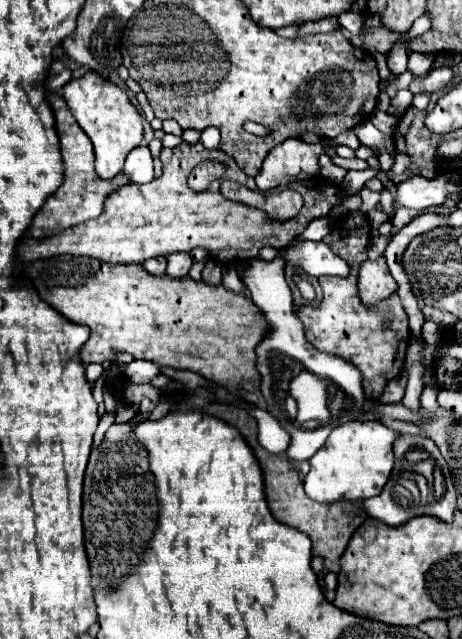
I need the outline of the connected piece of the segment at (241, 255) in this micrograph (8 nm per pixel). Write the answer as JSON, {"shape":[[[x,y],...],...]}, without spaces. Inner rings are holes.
{"shape":[[[198,142],[194,146],[182,144],[178,148],[162,148],[159,158],[162,160],[160,178],[142,186],[122,186],[106,198],[104,210],[98,218],[72,226],[62,234],[42,240],[28,236],[22,238],[16,246],[16,258],[22,262],[34,262],[70,254],[98,258],[108,264],[144,264],[148,258],[168,256],[174,252],[190,252],[192,248],[200,246],[212,256],[212,260],[234,264],[238,260],[254,258],[258,244],[270,244],[264,242],[264,224],[268,224],[268,216],[262,210],[226,200],[218,190],[220,182],[210,184],[210,188],[204,192],[192,192],[186,184],[194,164],[208,158],[228,160],[226,154],[222,154],[218,148],[206,150]]]}

